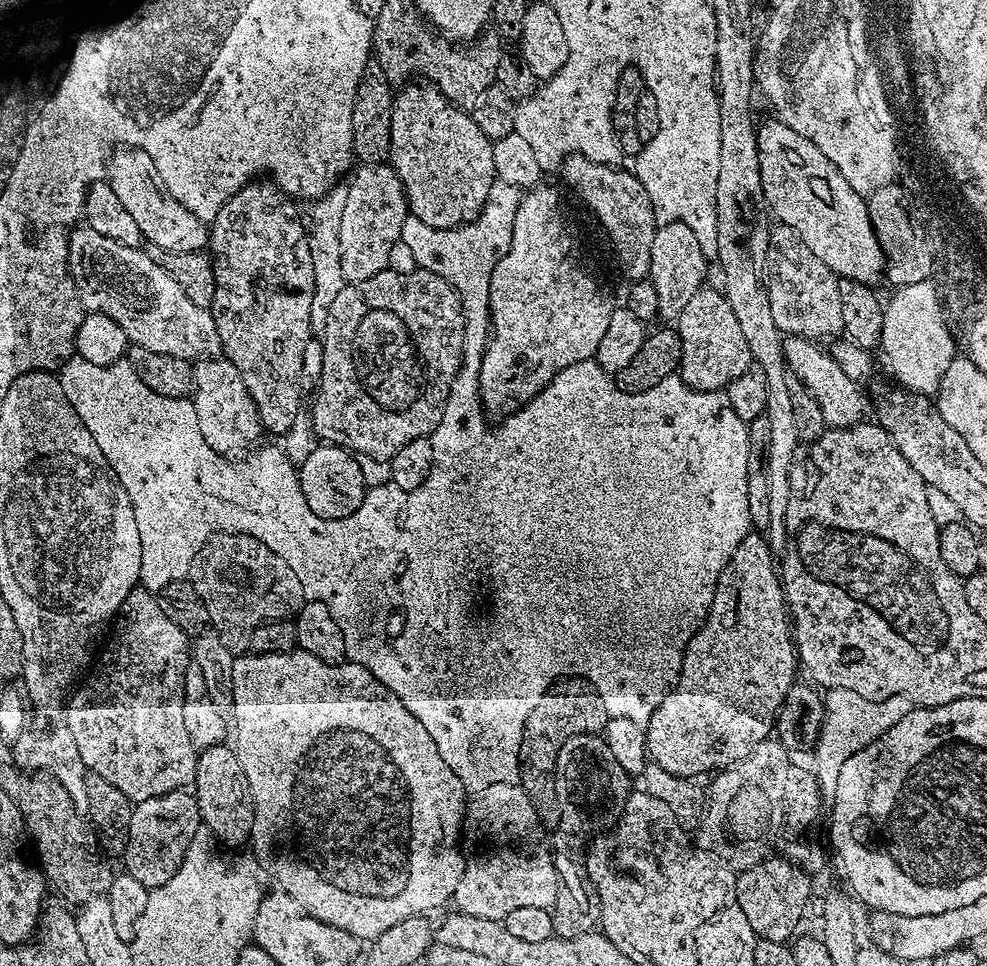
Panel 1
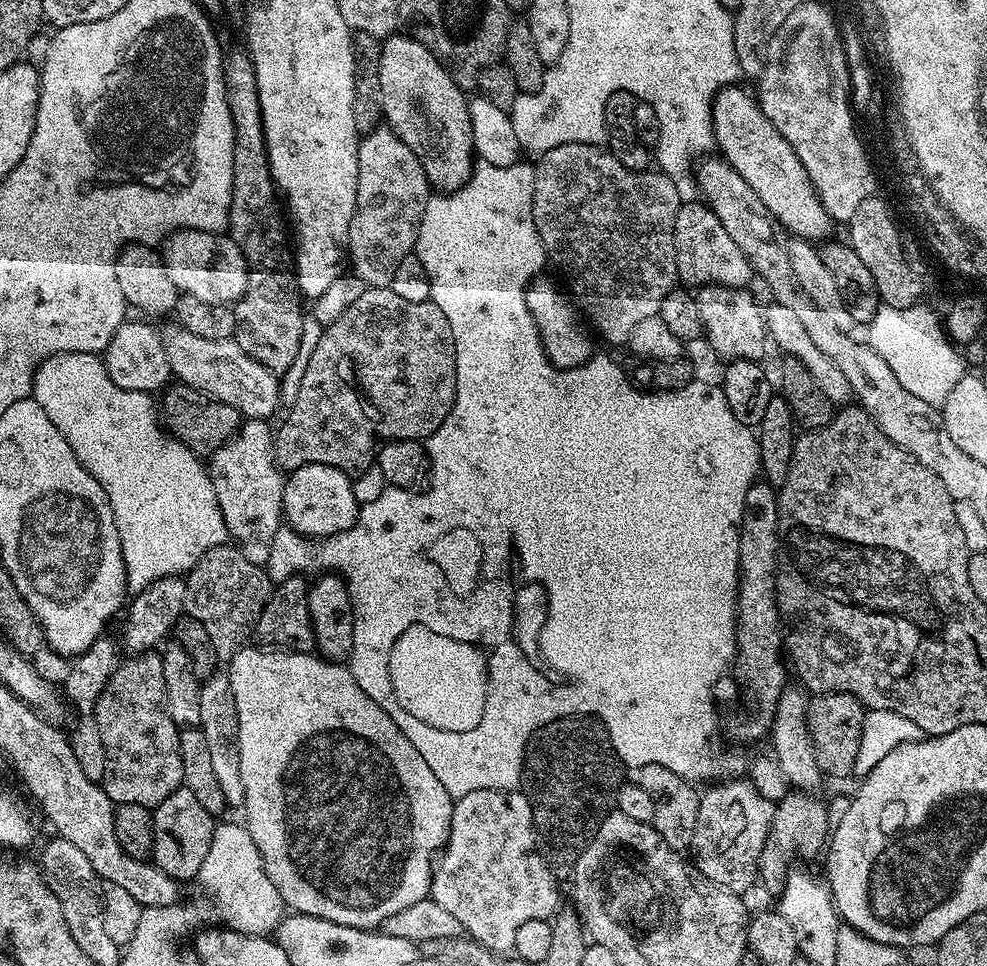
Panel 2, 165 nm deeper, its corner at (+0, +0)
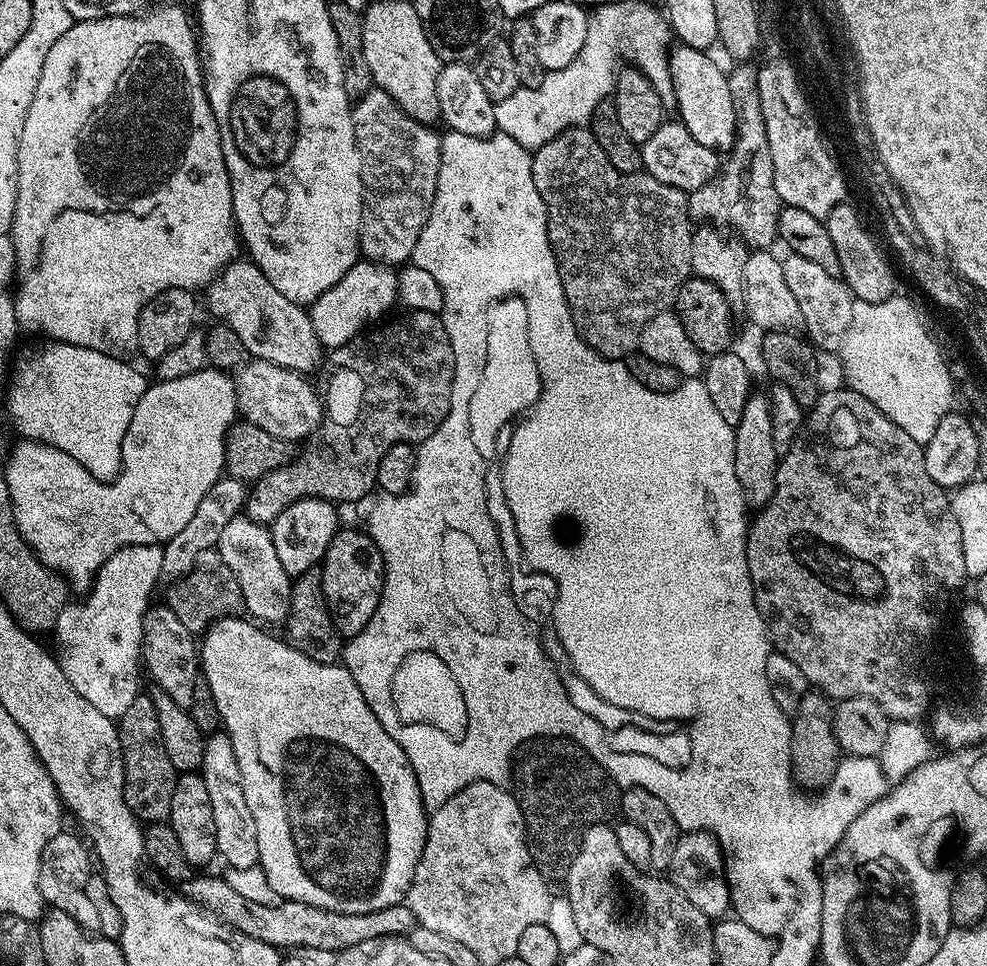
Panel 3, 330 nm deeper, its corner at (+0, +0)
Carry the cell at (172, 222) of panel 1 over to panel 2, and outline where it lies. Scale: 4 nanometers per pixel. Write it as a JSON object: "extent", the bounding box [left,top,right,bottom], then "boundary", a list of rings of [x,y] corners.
{"extent":[162,228,250,306],"boundary":[[[193,228],[177,230],[163,241],[162,259],[177,290],[181,294],[202,298],[202,302],[232,306],[248,289],[250,265],[244,249],[232,241],[231,235],[199,232]]]}

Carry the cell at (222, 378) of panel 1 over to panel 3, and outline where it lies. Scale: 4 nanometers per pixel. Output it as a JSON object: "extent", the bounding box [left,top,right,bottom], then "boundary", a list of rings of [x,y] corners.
{"extent":[218,514,293,625],"boundary":[[[246,514],[235,516],[233,520],[226,522],[222,530],[218,551],[222,562],[226,562],[234,578],[238,578],[247,615],[253,621],[263,622],[265,625],[283,625],[290,610],[293,577],[288,576],[286,570],[282,570],[282,562],[278,562],[278,550],[274,550],[271,531]]]}

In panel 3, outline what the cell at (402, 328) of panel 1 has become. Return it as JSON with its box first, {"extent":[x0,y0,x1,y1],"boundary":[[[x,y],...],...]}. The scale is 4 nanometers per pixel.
{"extent":[246,311,454,526],"boundary":[[[409,311],[404,315],[408,316],[400,316],[397,320],[390,321],[389,324],[381,323],[379,326],[376,326],[381,326],[381,328],[373,327],[371,330],[365,330],[357,334],[354,339],[346,341],[340,348],[333,348],[327,353],[326,368],[328,364],[328,385],[325,386],[324,392],[322,388],[323,420],[318,429],[320,448],[306,449],[301,456],[299,453],[291,464],[287,464],[284,468],[279,468],[278,470],[270,470],[270,474],[266,474],[263,478],[255,481],[251,485],[246,505],[246,515],[254,522],[271,526],[278,518],[278,514],[282,514],[282,510],[286,506],[290,506],[299,500],[305,500],[307,496],[317,495],[324,500],[339,502],[341,505],[344,503],[346,506],[351,505],[353,501],[362,498],[363,495],[366,495],[366,493],[376,488],[378,462],[382,458],[382,454],[386,454],[386,450],[390,446],[394,446],[395,444],[418,446],[423,440],[430,438],[430,434],[434,434],[434,430],[438,430],[438,426],[446,418],[446,414],[452,405],[452,383],[454,382],[454,350],[452,349],[452,343],[446,334],[446,326],[444,325],[443,319],[437,313]]]}

